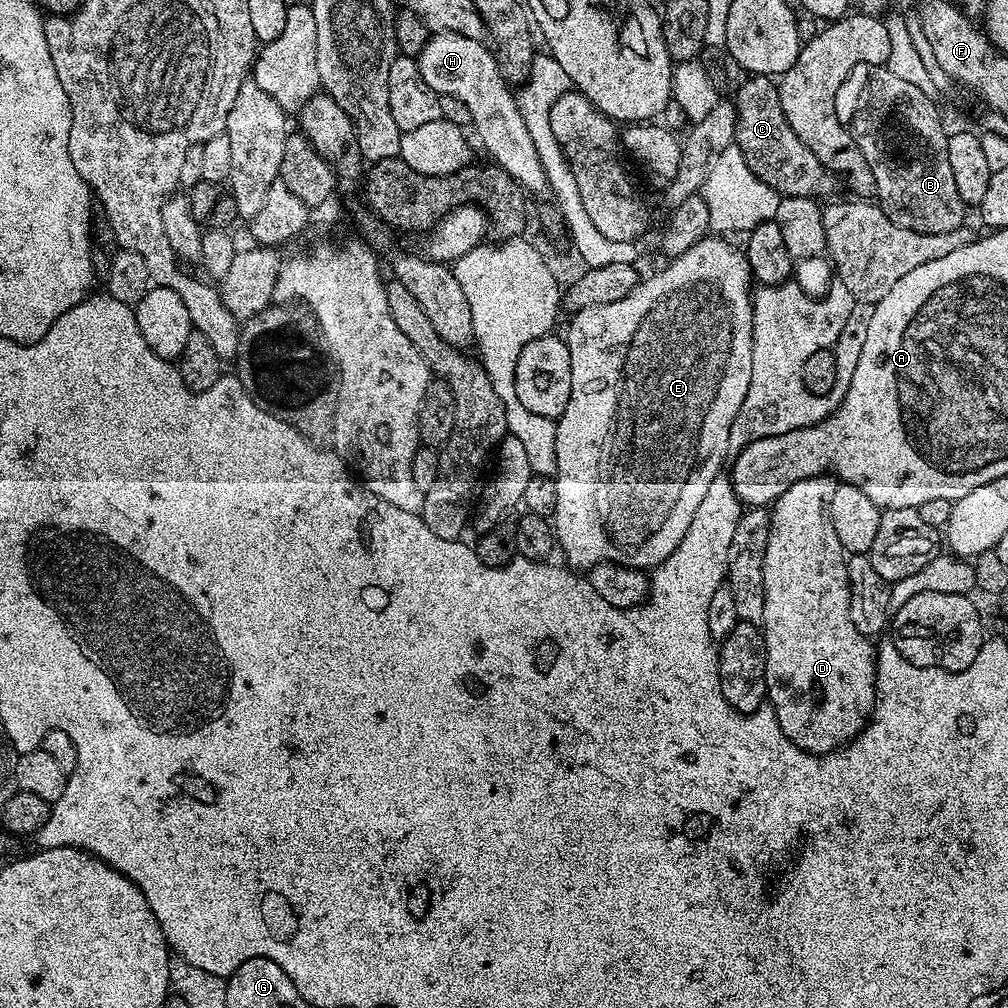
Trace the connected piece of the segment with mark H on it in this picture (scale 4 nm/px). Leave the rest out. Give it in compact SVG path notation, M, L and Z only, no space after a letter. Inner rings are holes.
M437 32L429 38L424 49L420 51L418 63L422 78L426 78L426 86L430 86L430 90L434 90L439 97L458 98L458 102L463 102L466 105L466 110L470 110L471 131L476 131L481 146L493 156L491 159L496 166L516 179L525 193L540 196L543 192L545 194L549 191L546 172L543 170L538 152L534 148L534 140L530 138L522 114L519 112L517 97L508 81L504 79L504 75L500 73L493 49L484 40L466 38L462 34L454 34L453 32Z

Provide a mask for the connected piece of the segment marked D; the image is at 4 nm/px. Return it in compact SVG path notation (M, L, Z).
M821 474L805 480L794 482L790 490L786 490L770 506L770 542L766 542L766 562L764 563L764 593L766 606L762 610L764 623L762 631L766 642L766 686L768 687L767 703L774 710L780 723L782 734L794 742L803 752L812 752L815 756L825 756L827 752L835 752L856 739L864 730L865 724L872 718L872 710L876 706L876 648L867 636L858 634L854 622L850 622L850 582L848 581L848 562L842 542L838 542L838 534L834 534L834 526L830 523L828 500L834 498L837 481L831 475Z

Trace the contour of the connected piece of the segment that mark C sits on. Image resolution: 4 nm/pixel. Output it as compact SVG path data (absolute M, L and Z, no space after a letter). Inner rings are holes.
M749 75L742 82L734 97L736 107L735 144L741 148L742 156L750 170L767 186L779 192L781 197L801 196L807 200L820 196L837 195L837 173L828 171L818 162L814 150L810 150L790 130L786 114L782 114L782 98L777 81L770 76Z

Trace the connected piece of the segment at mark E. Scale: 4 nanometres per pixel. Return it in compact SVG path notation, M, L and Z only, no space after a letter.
M705 238L700 240L696 245L691 246L680 257L674 257L667 261L666 266L661 272L656 272L653 276L645 275L639 284L626 294L626 298L618 298L618 302L606 302L606 306L590 306L586 310L575 313L571 317L572 325L568 328L566 343L570 350L570 402L566 402L566 410L556 420L556 441L554 450L556 451L556 475L554 477L558 486L558 506L554 513L554 535L559 551L564 551L567 567L572 570L587 570L594 567L595 564L620 564L624 568L638 568L641 570L655 570L682 542L686 530L690 530L690 522L694 522L694 514L698 506L702 506L702 498L710 490L712 484L717 483L720 467L725 464L730 456L728 443L730 442L730 430L734 426L734 418L738 418L738 410L742 410L742 402L746 402L746 390L750 390L750 374L754 366L754 350L752 349L752 294L754 291L754 281L752 271L748 265L748 259L745 258L743 251L739 247L735 248L732 244L727 244L724 238Z

